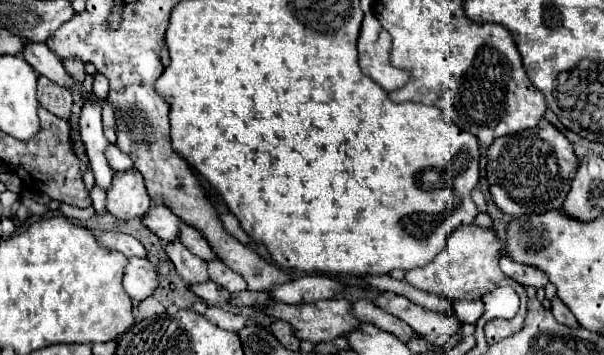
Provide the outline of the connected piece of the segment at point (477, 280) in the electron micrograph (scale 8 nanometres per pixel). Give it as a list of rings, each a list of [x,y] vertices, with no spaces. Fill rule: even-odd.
[[[474,222],[466,224],[462,228],[456,228],[454,232],[450,232],[448,242],[444,246],[444,250],[440,254],[436,254],[436,258],[422,266],[422,268],[412,268],[406,272],[406,282],[426,290],[426,292],[434,292],[434,294],[444,294],[450,302],[454,302],[456,298],[464,298],[464,300],[478,300],[482,298],[486,292],[496,290],[498,286],[512,286],[518,294],[520,294],[520,312],[518,312],[518,328],[524,322],[526,316],[526,290],[522,284],[518,284],[516,280],[508,278],[500,266],[498,260],[502,256],[502,242],[496,238],[494,228],[480,228]]]

